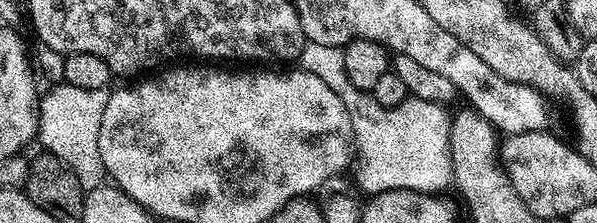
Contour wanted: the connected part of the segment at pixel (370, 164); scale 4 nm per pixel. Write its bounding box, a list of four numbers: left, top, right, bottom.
[298,42,453,194]

